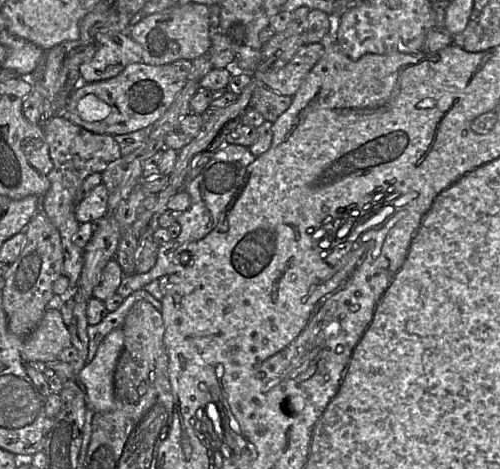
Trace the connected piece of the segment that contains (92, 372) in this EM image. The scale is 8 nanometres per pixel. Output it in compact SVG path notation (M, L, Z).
M118 327L104 337L93 360L79 373L79 379L87 389L87 407L95 412L116 409L114 373L123 347L124 333Z

